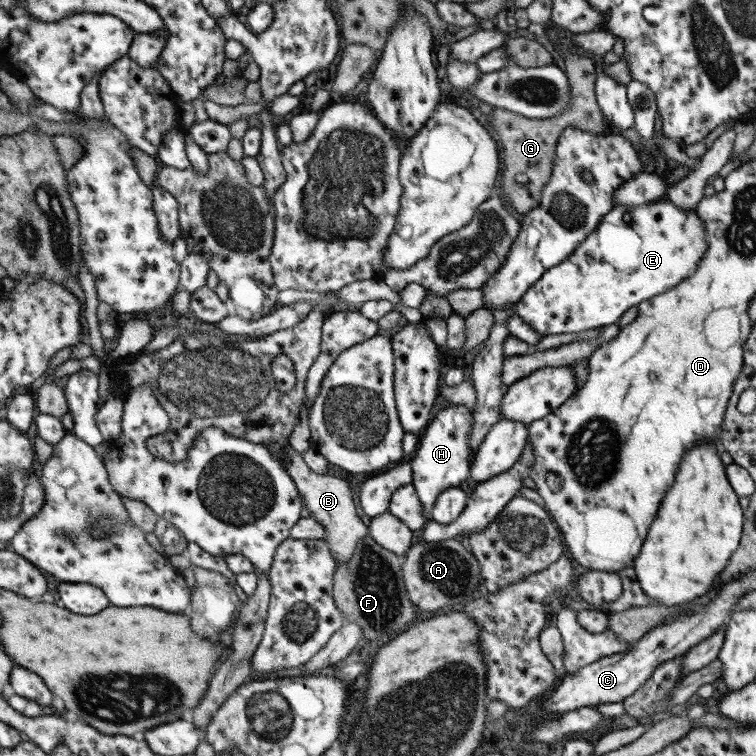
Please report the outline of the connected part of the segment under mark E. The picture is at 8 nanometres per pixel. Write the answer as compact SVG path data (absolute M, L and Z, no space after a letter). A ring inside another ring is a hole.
M659 200L646 206L616 206L602 217L594 232L591 232L575 248L569 258L558 266L550 268L542 279L521 296L514 304L513 312L536 333L543 336L584 332L618 323L620 317L630 308L668 292L686 277L690 277L707 251L707 238L703 220L693 209L678 210L670 200Z

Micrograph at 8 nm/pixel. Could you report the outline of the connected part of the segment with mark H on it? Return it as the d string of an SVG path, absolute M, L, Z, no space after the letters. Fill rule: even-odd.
M451 405L438 412L423 430L419 446L407 459L411 466L412 486L423 504L427 524L432 520L432 507L438 494L447 488L460 487L460 483L471 476L470 467L474 451L470 448L468 433L473 425L470 409L463 405Z

